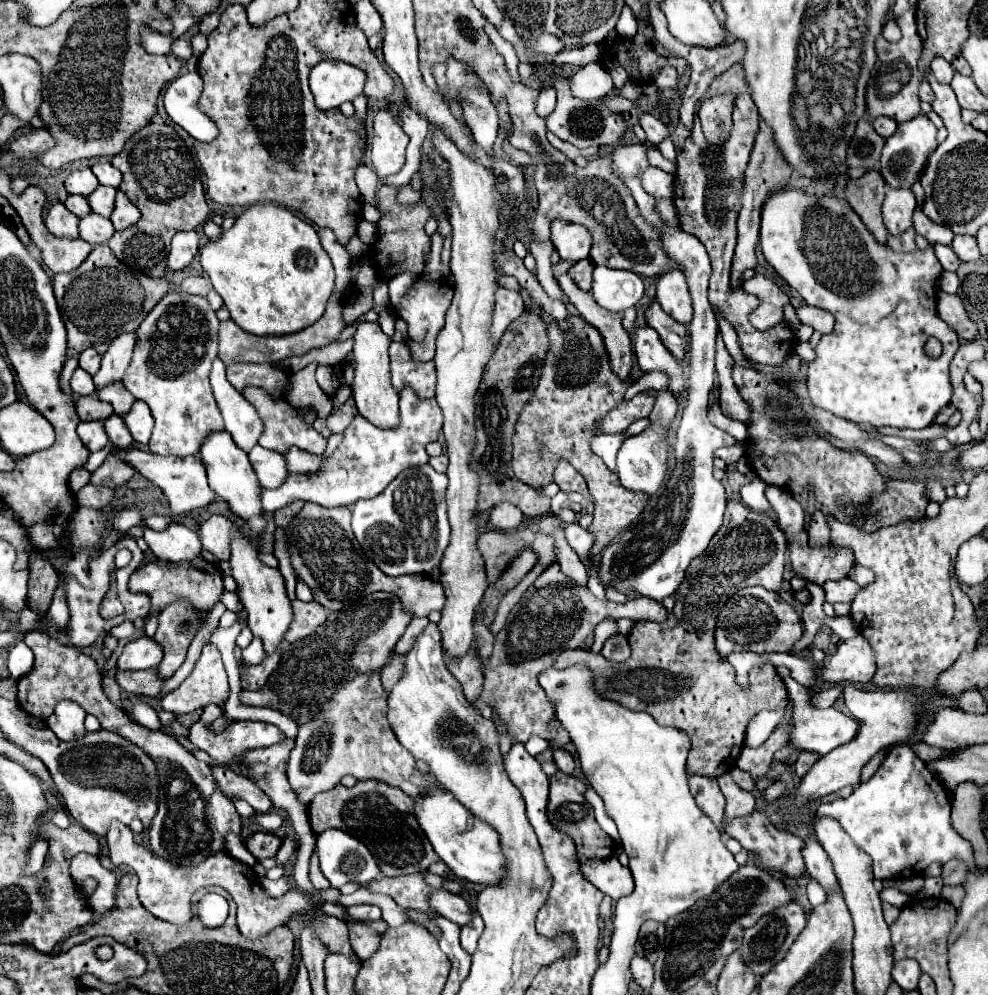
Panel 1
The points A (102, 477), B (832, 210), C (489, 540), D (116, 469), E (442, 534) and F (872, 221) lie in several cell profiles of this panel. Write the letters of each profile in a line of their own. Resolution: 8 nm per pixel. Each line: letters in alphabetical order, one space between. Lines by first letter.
A D
B
C
E
F

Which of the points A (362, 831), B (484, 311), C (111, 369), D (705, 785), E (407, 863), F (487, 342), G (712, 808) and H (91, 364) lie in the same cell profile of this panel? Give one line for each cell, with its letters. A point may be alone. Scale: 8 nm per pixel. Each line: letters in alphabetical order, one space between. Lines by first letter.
A E
B F
C
D G
H

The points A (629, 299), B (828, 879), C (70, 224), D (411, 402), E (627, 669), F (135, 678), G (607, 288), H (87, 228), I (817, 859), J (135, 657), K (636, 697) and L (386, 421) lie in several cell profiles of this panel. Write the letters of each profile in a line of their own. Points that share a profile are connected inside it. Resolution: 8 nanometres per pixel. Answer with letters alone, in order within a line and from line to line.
A G
B I
C
D
E K
F
H
J
L

